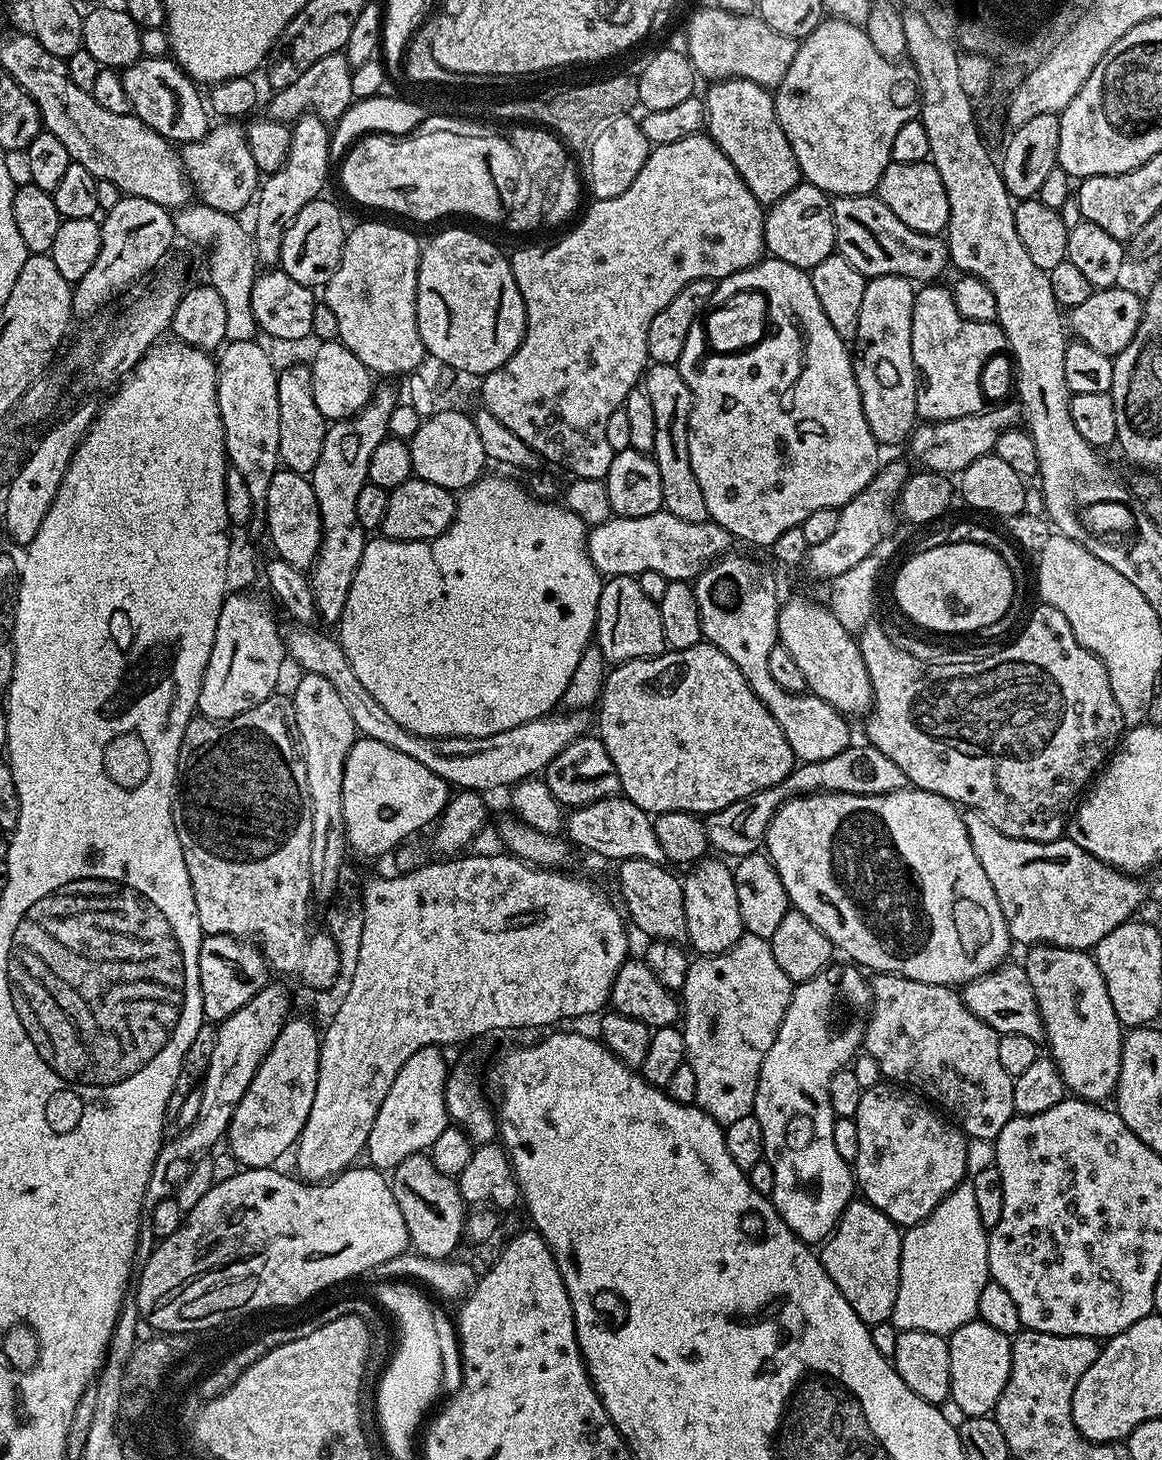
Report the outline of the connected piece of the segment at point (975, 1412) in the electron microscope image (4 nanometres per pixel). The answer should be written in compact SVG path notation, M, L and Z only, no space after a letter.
M974 1319L947 1337L950 1350L950 1400L965 1417L987 1416L993 1411L1010 1378L1012 1341L1006 1334Z

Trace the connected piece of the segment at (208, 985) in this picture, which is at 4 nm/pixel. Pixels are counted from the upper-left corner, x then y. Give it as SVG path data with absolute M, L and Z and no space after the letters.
M205 935L198 950L198 978L202 990L202 1010L208 1022L219 1022L234 1014L270 980L268 961L255 943L239 936Z

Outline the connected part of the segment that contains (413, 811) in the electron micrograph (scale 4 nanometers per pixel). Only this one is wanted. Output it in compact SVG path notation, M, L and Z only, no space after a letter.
M360 738L346 758L342 782L342 810L348 847L364 856L380 856L396 848L407 836L435 825L450 799L450 785L430 770L384 747L382 742Z

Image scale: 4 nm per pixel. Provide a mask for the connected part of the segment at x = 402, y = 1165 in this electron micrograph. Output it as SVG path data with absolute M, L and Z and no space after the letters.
M423 1152L398 1162L398 1166L391 1169L390 1183L394 1202L398 1202L398 1210L402 1210L406 1222L411 1251L428 1259L449 1259L460 1244L460 1236L462 1240L466 1232L466 1205L459 1183L442 1174L442 1170L434 1166L431 1155Z

